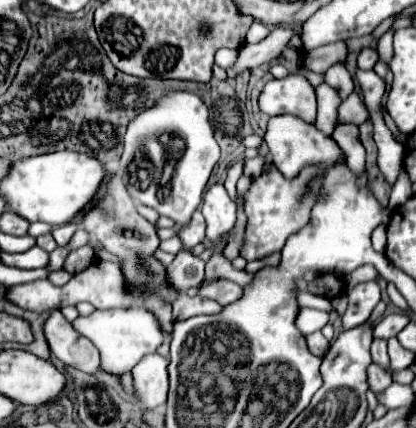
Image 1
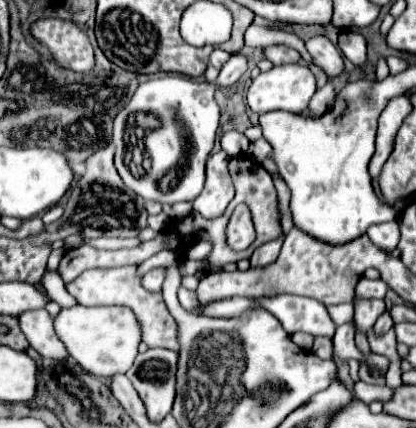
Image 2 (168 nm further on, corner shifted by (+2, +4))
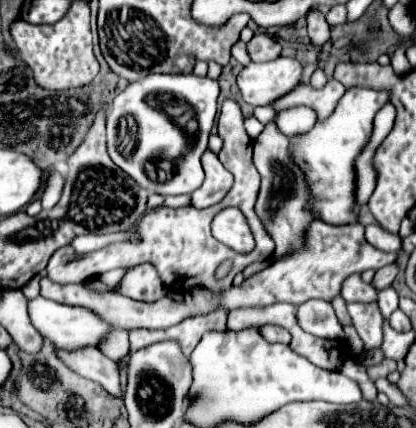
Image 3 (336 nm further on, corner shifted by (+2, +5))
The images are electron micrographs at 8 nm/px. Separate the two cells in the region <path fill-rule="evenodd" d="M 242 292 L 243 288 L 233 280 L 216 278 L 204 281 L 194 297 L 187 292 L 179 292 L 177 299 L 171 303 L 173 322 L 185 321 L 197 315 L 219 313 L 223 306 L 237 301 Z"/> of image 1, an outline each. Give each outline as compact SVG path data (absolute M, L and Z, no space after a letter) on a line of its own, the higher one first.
M216 278L204 281L203 284L198 287L197 295L226 306L237 301L237 298L241 297L242 292L243 288L240 287L237 282L223 278Z
M179 292L179 296L171 304L173 322L185 321L197 315L213 315L223 308L223 305L216 301L200 297L200 295L189 296L187 292Z

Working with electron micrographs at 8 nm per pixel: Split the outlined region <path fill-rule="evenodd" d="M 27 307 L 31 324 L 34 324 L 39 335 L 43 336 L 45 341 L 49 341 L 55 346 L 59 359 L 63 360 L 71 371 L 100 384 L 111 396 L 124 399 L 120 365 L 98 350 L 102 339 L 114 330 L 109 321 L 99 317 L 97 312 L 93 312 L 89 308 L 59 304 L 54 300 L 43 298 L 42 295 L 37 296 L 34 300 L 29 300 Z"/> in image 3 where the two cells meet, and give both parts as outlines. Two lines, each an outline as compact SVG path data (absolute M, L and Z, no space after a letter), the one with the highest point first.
M42 295L37 296L34 300L29 300L27 307L31 324L34 324L39 335L43 336L45 341L52 343L56 350L75 351L75 349L89 347L98 349L102 339L114 330L109 321L99 317L97 312L93 312L89 308L59 304L54 300L43 298Z
M92 347L75 349L75 351L57 349L56 354L67 367L71 368L71 371L100 384L111 396L124 399L122 380L120 380L121 367L117 361L104 356L98 349Z

